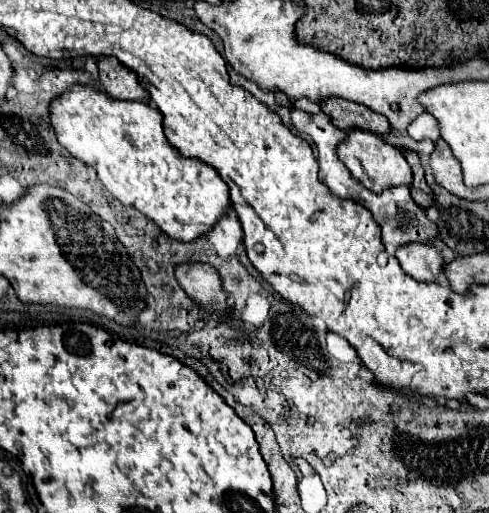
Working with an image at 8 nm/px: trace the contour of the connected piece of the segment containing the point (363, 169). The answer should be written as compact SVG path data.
M350 131L348 141L338 145L338 157L350 169L352 177L374 193L382 193L388 187L400 187L412 183L412 171L406 163L402 151L390 143L386 143L380 135L372 135L366 131Z

